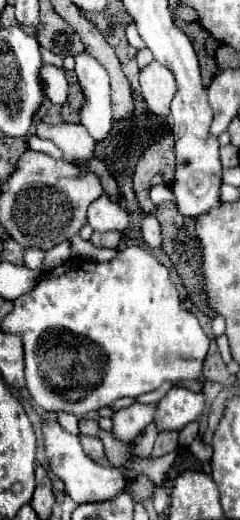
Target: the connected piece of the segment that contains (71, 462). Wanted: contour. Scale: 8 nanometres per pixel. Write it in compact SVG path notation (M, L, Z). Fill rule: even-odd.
M42 417L42 433L44 433L44 449L46 449L46 459L48 459L48 467L54 475L58 475L64 485L66 485L66 493L74 499L74 503L94 503L94 501L106 501L106 499L114 499L114 495L118 495L120 491L124 491L126 487L126 477L122 473L122 469L118 467L100 467L96 465L80 447L78 435L68 433L66 429L62 429L56 419L48 419Z

